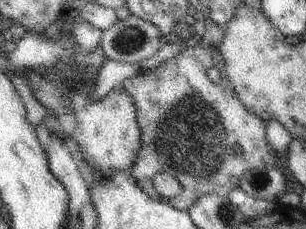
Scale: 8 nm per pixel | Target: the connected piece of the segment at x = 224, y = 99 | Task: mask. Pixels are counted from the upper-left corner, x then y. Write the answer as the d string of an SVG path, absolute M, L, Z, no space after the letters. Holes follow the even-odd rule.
M201 47L183 49L172 59L161 63L160 66L143 70L133 78L125 79L120 86L133 96L136 106L138 125L140 126L141 146L134 166L130 169L136 178L136 183L145 191L147 196L157 202L164 202L181 211L188 208L203 195L217 193L227 197L230 191L238 187L239 179L255 167L273 167L285 170L285 164L270 152L265 140L265 121L251 114L230 85L222 52ZM215 66L220 72L220 82L214 84L207 75L207 70ZM234 147L242 147L240 155L235 154ZM159 172L169 172L181 183L182 189L177 197L170 201L161 198L153 186L153 178Z

